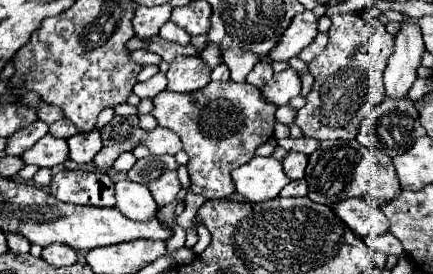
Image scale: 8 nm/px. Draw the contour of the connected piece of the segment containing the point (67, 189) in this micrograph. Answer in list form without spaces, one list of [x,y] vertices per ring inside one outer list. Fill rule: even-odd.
[[[62,169],[52,177],[50,195],[76,205],[114,207],[114,181],[100,171]]]

